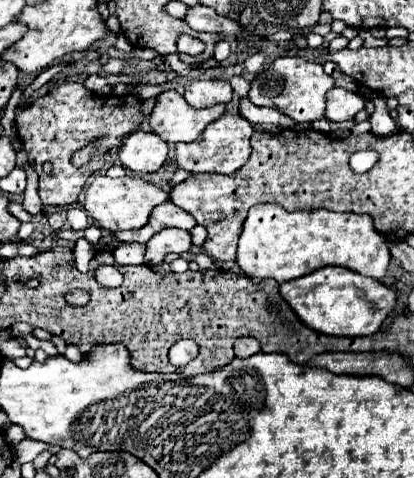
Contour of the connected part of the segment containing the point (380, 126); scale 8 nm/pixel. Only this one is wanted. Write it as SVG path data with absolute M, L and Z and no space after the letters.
M377 95L373 99L375 103L375 111L369 115L369 123L371 123L371 133L377 135L377 137L387 137L391 133L395 133L397 125L395 121L391 119L389 115L389 109L387 109L387 99L383 95Z

